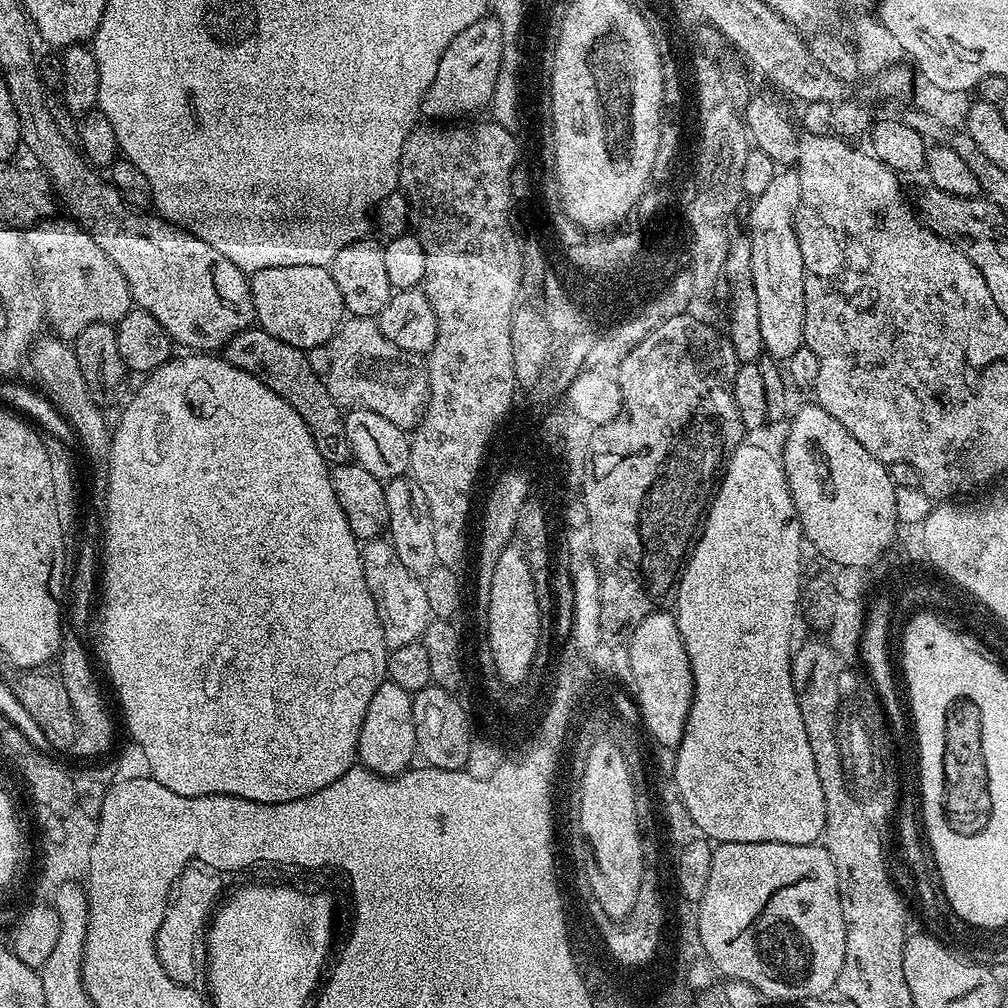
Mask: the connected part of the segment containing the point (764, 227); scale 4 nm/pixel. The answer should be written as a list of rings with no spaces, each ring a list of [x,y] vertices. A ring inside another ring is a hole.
[[[798,174],[779,175],[770,182],[763,194],[751,201],[752,209],[746,212],[748,228],[753,232],[752,267],[754,292],[759,293],[759,329],[762,332],[763,351],[774,359],[787,362],[799,348],[805,347],[804,315],[804,267],[802,246],[798,246],[798,234],[792,235],[792,212],[798,214],[798,202],[802,198],[802,186],[798,186]]]

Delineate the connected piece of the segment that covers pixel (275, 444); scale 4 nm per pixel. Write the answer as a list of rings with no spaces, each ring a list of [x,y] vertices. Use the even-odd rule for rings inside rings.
[[[184,354],[167,360],[153,372],[143,377],[144,384],[138,387],[136,404],[128,408],[128,416],[124,416],[124,424],[120,424],[120,432],[116,432],[116,440],[112,451],[112,492],[108,492],[108,521],[106,522],[106,567],[104,567],[104,624],[98,626],[98,647],[104,648],[106,668],[112,671],[114,686],[120,688],[122,711],[128,712],[128,725],[137,741],[144,744],[144,753],[152,760],[154,775],[160,776],[166,790],[174,790],[174,794],[183,796],[237,796],[259,804],[281,804],[294,802],[298,798],[306,798],[306,794],[314,794],[337,778],[342,778],[346,770],[357,763],[360,735],[362,734],[362,718],[366,718],[366,710],[370,707],[370,698],[374,698],[374,690],[383,684],[388,675],[388,654],[386,638],[382,634],[382,622],[378,618],[378,610],[374,606],[374,598],[370,594],[370,586],[366,586],[364,573],[364,557],[361,541],[350,530],[350,522],[346,522],[346,514],[342,514],[342,506],[338,506],[338,494],[334,494],[330,465],[318,454],[318,446],[314,446],[314,438],[302,422],[298,410],[290,406],[274,390],[267,388],[258,377],[247,370],[238,370],[228,360],[216,354]]]

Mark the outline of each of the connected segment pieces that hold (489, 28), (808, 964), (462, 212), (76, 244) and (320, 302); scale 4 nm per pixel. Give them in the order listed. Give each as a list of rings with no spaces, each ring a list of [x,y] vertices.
[[[486,14],[474,26],[466,26],[454,42],[442,54],[442,62],[438,64],[438,74],[430,86],[432,95],[428,99],[428,108],[433,113],[448,115],[465,112],[483,104],[491,92],[493,80],[498,78],[502,66],[502,26],[492,14]]]
[[[717,843],[712,850],[710,882],[706,882],[706,894],[698,908],[696,921],[702,946],[721,977],[750,982],[761,997],[772,1000],[819,1000],[835,989],[846,958],[846,922],[842,918],[838,870],[819,843]]]
[[[473,124],[468,133],[451,131],[421,131],[418,127],[412,129],[408,140],[404,143],[402,158],[400,159],[400,183],[408,205],[412,207],[411,223],[414,234],[422,242],[422,250],[426,250],[426,274],[422,291],[434,310],[434,318],[438,322],[438,334],[434,338],[434,346],[426,354],[428,370],[428,405],[424,407],[424,414],[420,423],[416,425],[410,436],[410,475],[422,486],[426,493],[426,502],[430,505],[430,518],[434,522],[434,554],[437,565],[451,568],[460,560],[464,550],[465,521],[470,517],[468,492],[472,486],[472,479],[480,464],[481,453],[484,452],[485,441],[492,433],[493,424],[500,419],[501,412],[508,406],[509,393],[512,388],[512,356],[508,356],[508,308],[512,308],[512,296],[516,296],[516,283],[520,278],[520,252],[516,252],[516,240],[512,240],[512,228],[508,228],[509,182],[508,168],[512,168],[512,156],[516,156],[512,136],[495,126],[476,126]]]
[[[48,218],[31,225],[26,232],[26,243],[40,285],[40,297],[44,299],[47,323],[50,328],[52,324],[51,331],[59,339],[72,342],[86,326],[115,325],[134,305],[122,270],[106,258],[102,246],[79,224],[60,219]]]
[[[270,266],[251,273],[255,323],[274,338],[295,348],[310,349],[332,339],[346,319],[338,282],[325,266]]]

